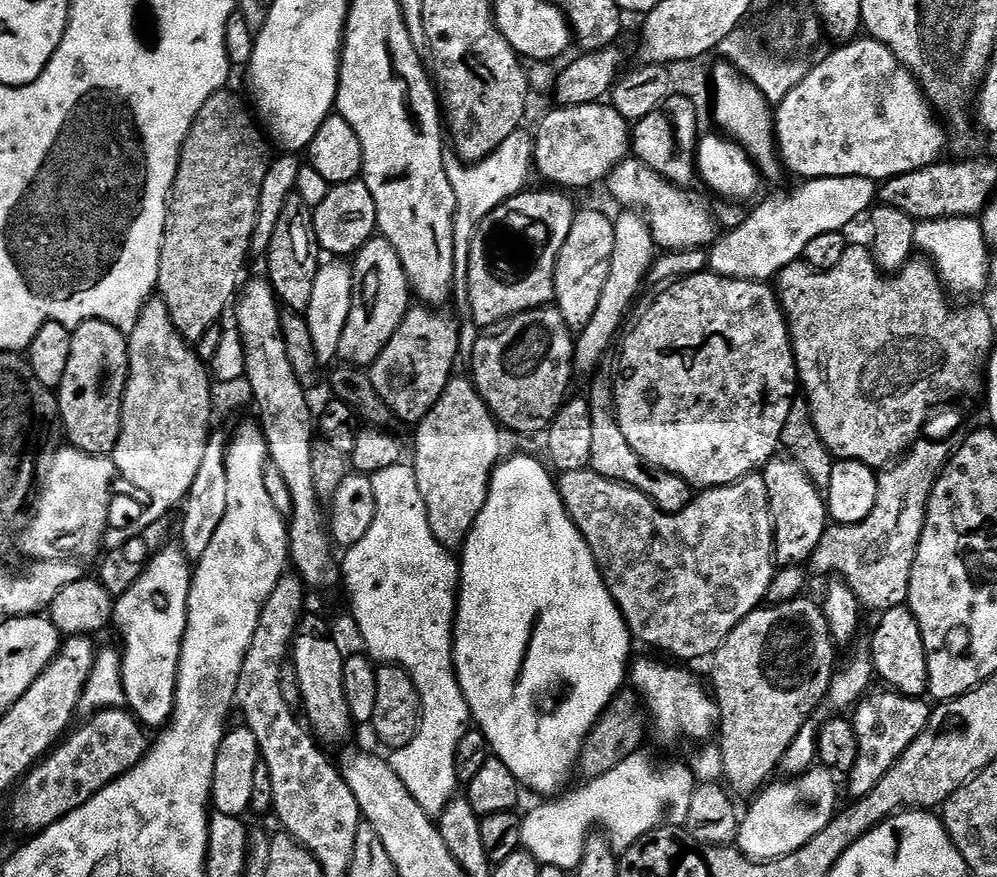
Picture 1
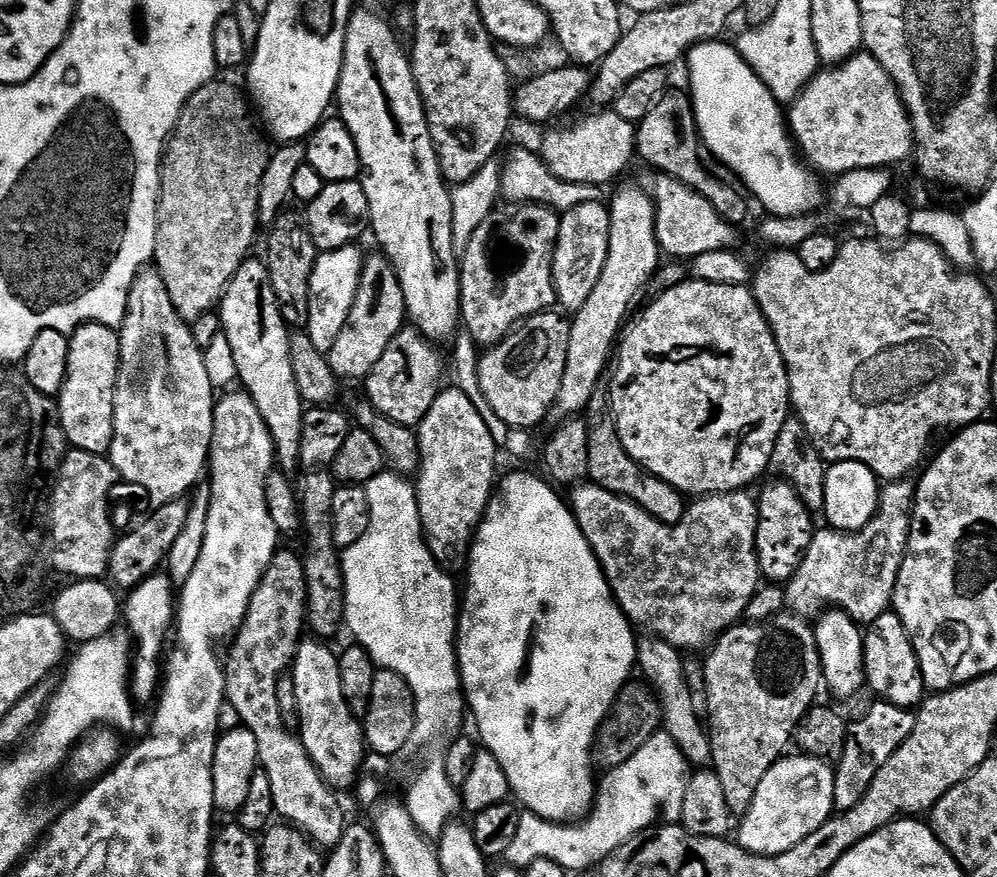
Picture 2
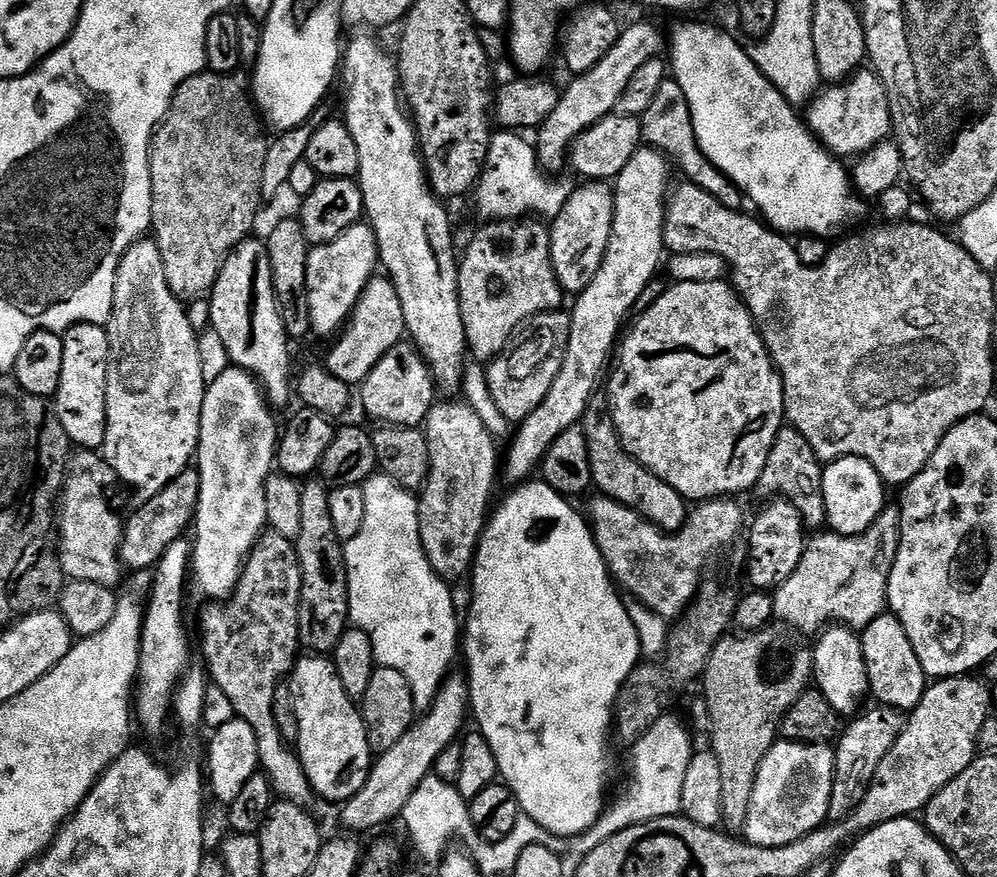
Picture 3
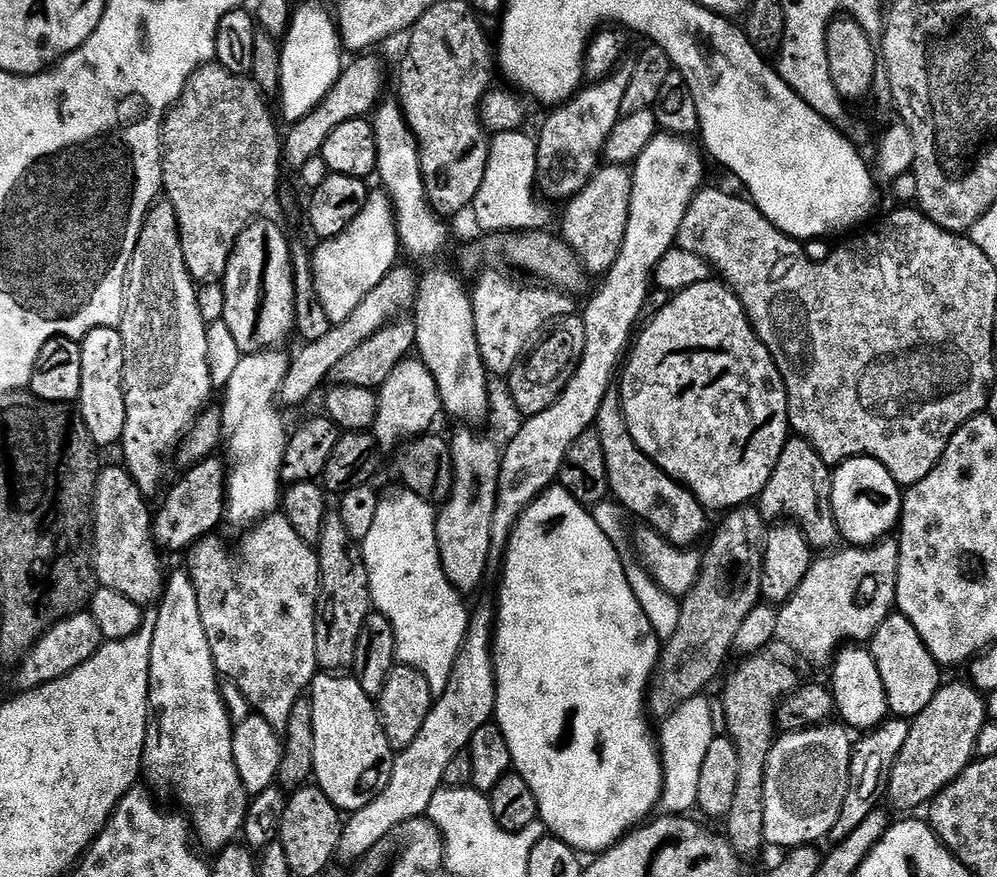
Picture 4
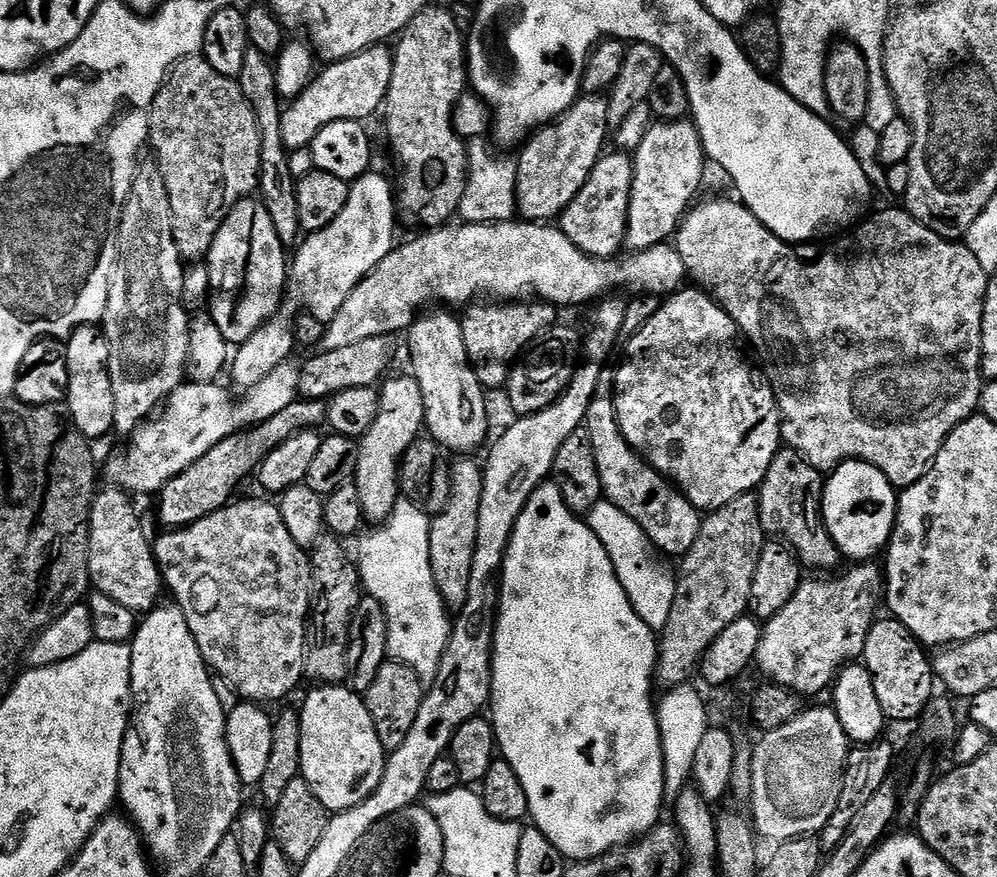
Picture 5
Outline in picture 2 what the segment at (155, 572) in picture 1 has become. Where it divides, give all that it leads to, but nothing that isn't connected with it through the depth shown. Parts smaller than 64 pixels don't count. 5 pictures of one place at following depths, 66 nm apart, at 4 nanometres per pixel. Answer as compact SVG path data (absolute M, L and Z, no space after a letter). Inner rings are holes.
M153 574L147 580L141 581L139 585L131 589L129 596L132 597L128 602L126 600L126 618L128 614L129 624L127 627L131 630L135 643L138 645L134 652L134 671L130 677L137 701L150 699L160 684L160 655L164 652L168 631L171 628L173 631L174 621L178 616L178 596L177 593L176 596L172 593L173 577L168 574L160 575Z

